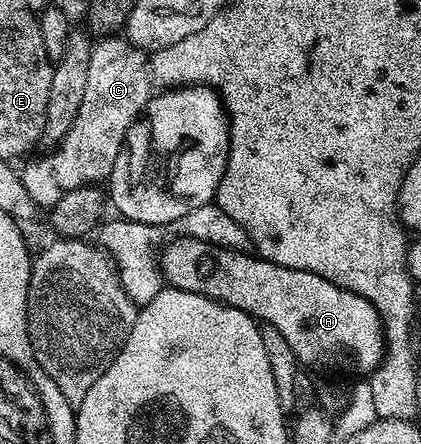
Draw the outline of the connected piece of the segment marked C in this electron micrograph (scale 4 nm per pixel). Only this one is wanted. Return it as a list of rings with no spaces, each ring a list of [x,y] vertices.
[[[124,38],[101,39],[90,54],[90,74],[74,126],[70,126],[55,148],[44,154],[48,156],[30,161],[19,173],[30,198],[41,209],[48,210],[70,190],[103,185],[103,180],[105,183],[111,177],[114,162],[124,149],[128,128],[140,117],[153,92],[146,53]]]

